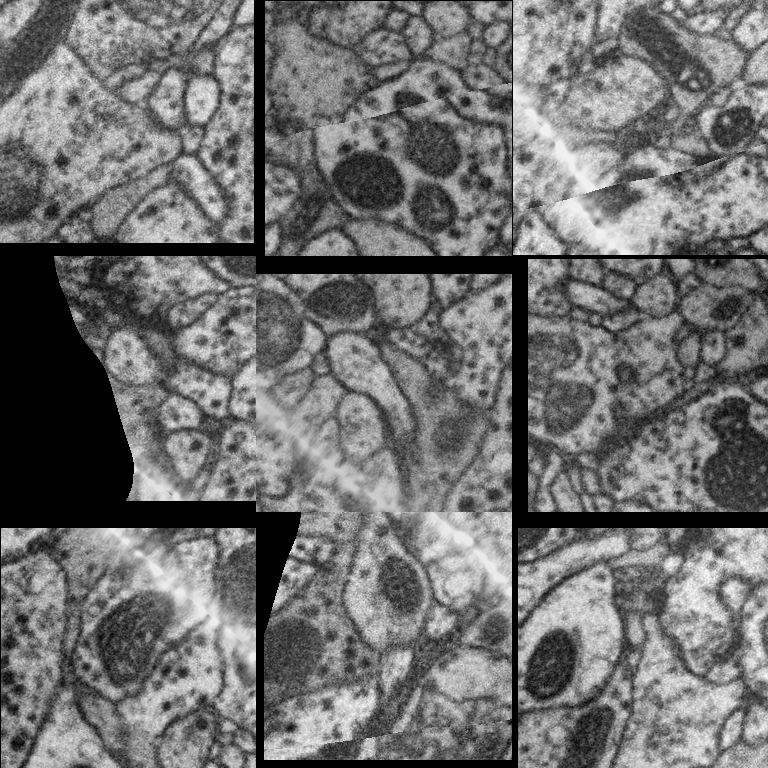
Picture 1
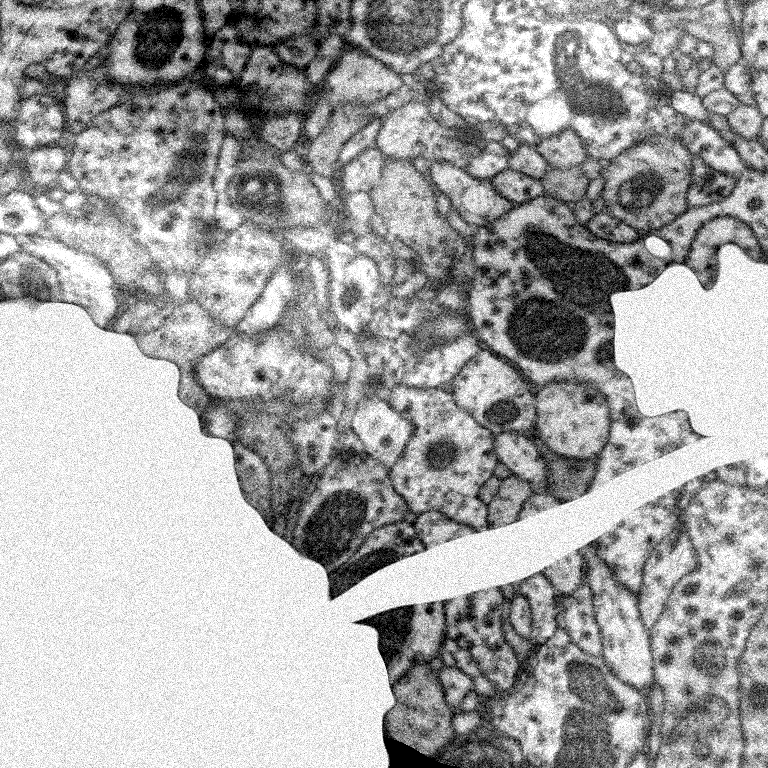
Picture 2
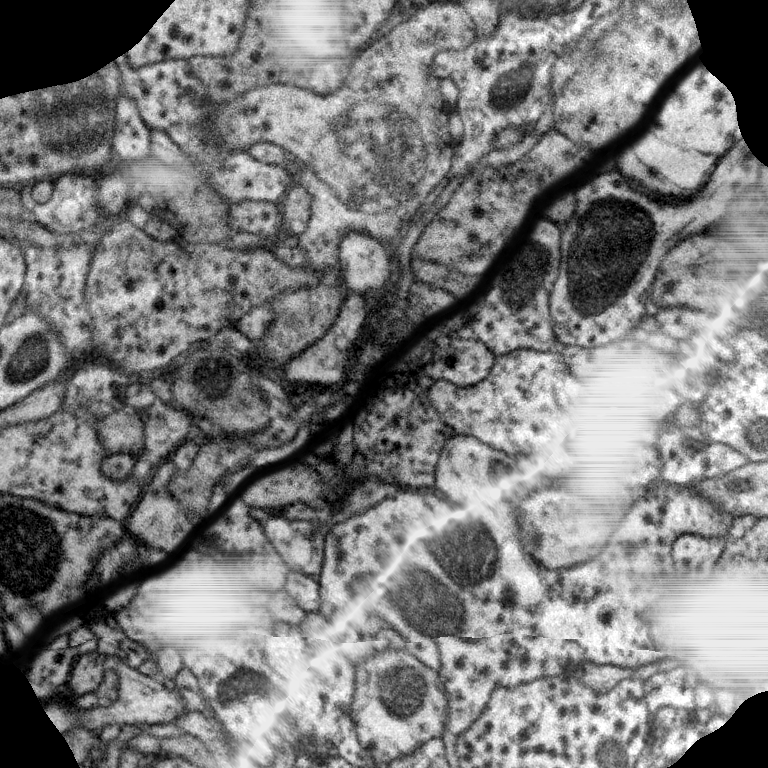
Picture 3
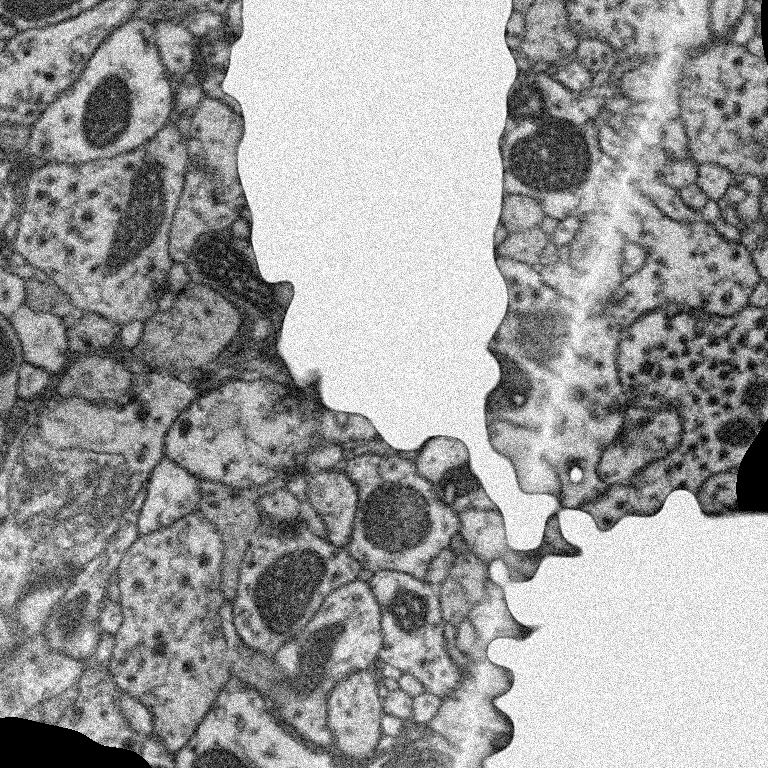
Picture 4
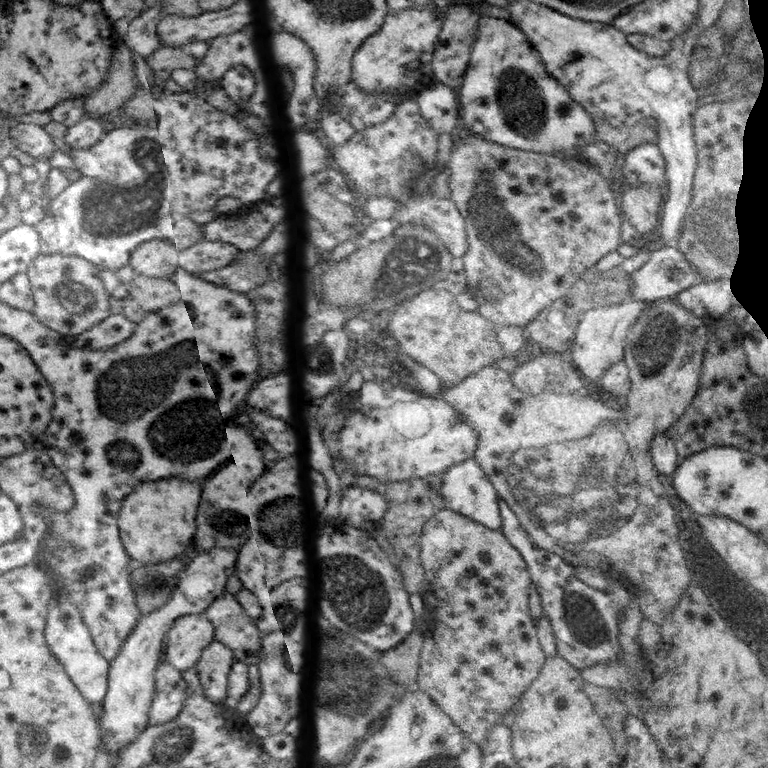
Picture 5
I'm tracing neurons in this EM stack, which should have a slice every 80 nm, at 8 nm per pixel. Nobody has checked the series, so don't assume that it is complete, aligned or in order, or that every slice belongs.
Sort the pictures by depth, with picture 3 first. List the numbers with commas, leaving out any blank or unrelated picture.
3, 2, 5, 4, 1

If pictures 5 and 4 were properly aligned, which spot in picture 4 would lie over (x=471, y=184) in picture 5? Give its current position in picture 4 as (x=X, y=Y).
(x=158, y=185)

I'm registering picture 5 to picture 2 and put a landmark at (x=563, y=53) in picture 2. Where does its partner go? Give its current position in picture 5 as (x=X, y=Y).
(x=155, y=164)

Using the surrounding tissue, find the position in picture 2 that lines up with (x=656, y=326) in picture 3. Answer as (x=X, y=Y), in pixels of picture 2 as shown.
(x=449, y=661)

